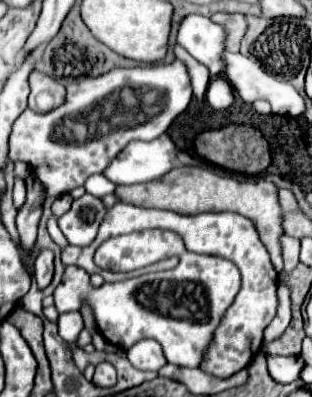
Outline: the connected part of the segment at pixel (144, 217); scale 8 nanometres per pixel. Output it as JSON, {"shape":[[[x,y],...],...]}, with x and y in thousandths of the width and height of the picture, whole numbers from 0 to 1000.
{"shape":[[[375,506],[362,521],[343,526],[343,542],[337,542],[298,612],[279,617],[279,622],[215,617],[196,632],[196,657],[202,657],[202,668],[247,668],[247,673],[272,678],[279,688],[317,688],[337,708],[394,708],[394,703],[439,698],[439,693],[458,693],[458,688],[529,683],[529,678],[567,673],[574,647],[542,647],[542,652],[522,652],[522,657],[510,657],[510,662],[497,662],[484,673],[433,678],[420,688],[362,688],[362,683],[324,678],[324,673],[311,673],[298,662],[298,637],[337,602],[349,602],[362,592],[401,592],[401,587],[426,587],[426,582],[458,582],[458,577],[548,577],[587,602],[599,632],[696,642],[696,647],[734,652],[734,657],[747,657],[760,668],[760,678],[772,688],[772,733],[760,738],[747,768],[721,783],[702,824],[689,829],[689,844],[683,844],[676,864],[663,869],[663,884],[651,889],[651,914],[638,914],[638,929],[683,945],[683,950],[728,955],[747,940],[792,924],[792,914],[830,884],[837,859],[843,859],[843,829],[869,814],[869,804],[881,793],[881,778],[888,778],[888,683],[869,668],[862,637],[856,637],[849,617],[837,612],[837,602],[830,602],[830,592],[817,582],[817,567],[792,547],[772,547],[760,537],[574,542],[574,537],[548,537],[548,531],[458,526],[458,521],[439,521],[439,516]]]}

